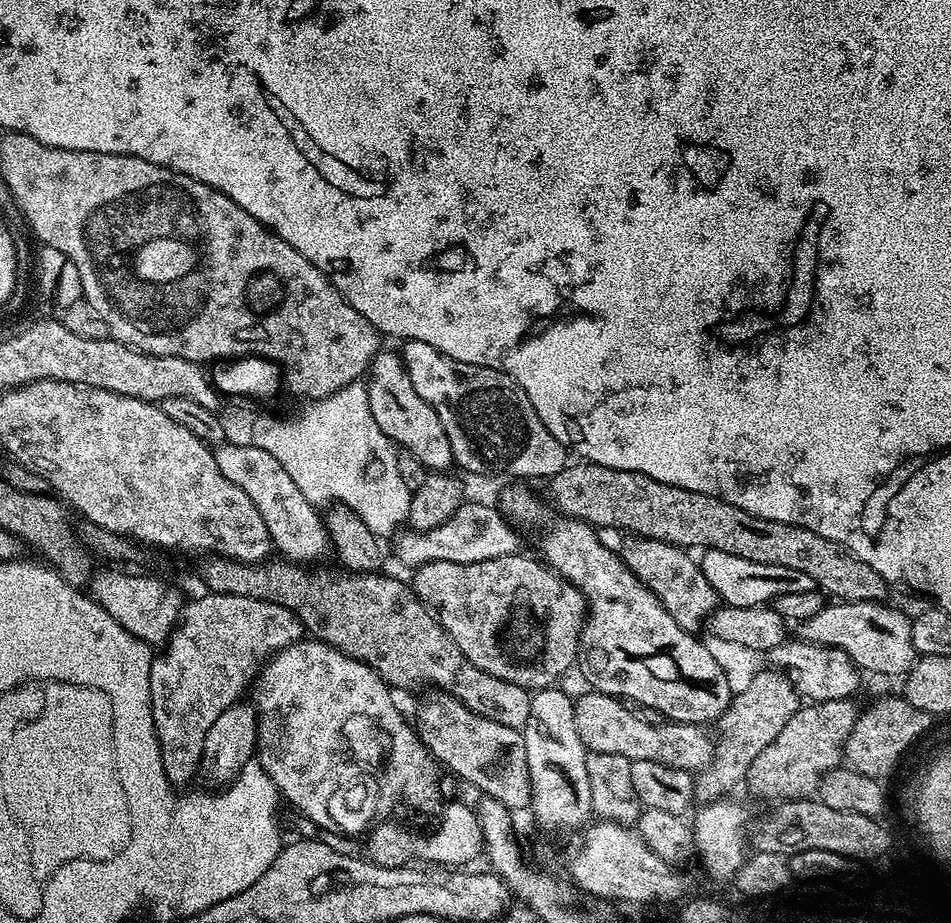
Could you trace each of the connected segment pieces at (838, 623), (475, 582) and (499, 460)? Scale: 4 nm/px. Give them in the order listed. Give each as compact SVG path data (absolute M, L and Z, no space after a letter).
M849 600L825 603L824 608L818 614L814 614L814 618L805 620L799 625L799 639L842 650L856 663L856 667L865 673L877 672L880 676L903 677L911 671L918 659L918 653L912 641L912 622L909 613L899 612L890 605L891 603L888 602L850 602Z
M523 553L514 555L503 555L502 558L487 559L486 562L470 562L469 564L459 564L458 562L434 562L433 564L423 564L422 567L415 569L411 573L410 587L415 592L426 607L432 609L441 626L446 630L446 634L458 646L458 650L462 650L462 654L466 654L466 658L470 662L474 662L474 666L478 666L478 670L486 670L488 674L494 675L496 678L502 678L503 681L514 682L529 690L539 690L541 688L553 687L562 674L566 673L568 668L576 660L576 652L579 648L580 632L584 627L587 617L587 604L584 596L572 584L566 582L562 577L557 575L551 568L541 561L537 562L524 556Z
M410 340L403 348L410 382L414 382L419 396L434 406L434 414L442 418L457 469L465 468L476 476L551 478L570 464L569 449L542 426L530 398L509 376L493 368L458 362L426 342Z

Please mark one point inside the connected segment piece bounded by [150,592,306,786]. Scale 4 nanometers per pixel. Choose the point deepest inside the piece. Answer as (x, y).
(222, 641)

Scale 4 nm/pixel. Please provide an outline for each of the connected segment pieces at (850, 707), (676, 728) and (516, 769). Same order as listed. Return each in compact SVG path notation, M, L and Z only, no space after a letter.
M852 698L821 700L801 706L794 718L782 726L782 734L778 734L778 738L774 738L774 742L770 742L770 746L766 746L766 750L762 750L754 762L750 762L746 773L749 790L756 796L772 799L772 802L781 798L807 797L817 778L831 768L841 767L844 743L847 742L847 736L853 730L858 715L856 702Z
M588 690L585 693L585 696L575 697L573 712L578 738L582 738L588 752L622 754L622 758L630 761L658 762L662 766L681 768L691 773L695 773L696 768L705 769L711 760L713 741L701 725L675 722L651 724L650 721L635 716L631 712L633 709L617 697L595 690Z
M432 690L428 694L429 696L416 708L414 727L417 736L420 737L429 754L435 758L437 765L443 766L445 769L448 767L458 779L473 784L480 794L497 799L502 806L509 810L527 809L532 802L532 787L526 766L526 742L523 731L510 726L502 726L500 722L482 718L480 714L474 714L472 710L462 702L458 702L448 692Z

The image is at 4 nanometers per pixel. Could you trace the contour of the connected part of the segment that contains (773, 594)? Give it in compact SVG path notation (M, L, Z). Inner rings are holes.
M711 550L699 557L703 583L713 588L721 596L723 603L730 607L758 607L760 605L771 605L773 600L778 599L782 594L802 594L813 591L814 585L810 574L802 574L802 570L790 570L790 566L770 566L766 562L750 562L750 558L734 558L734 554L722 554Z

